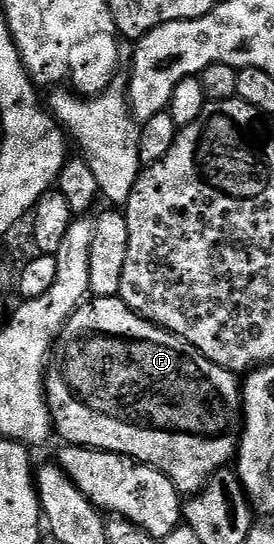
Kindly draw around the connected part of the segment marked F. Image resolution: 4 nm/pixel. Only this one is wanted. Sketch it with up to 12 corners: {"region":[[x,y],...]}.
{"region":[[118,296],[45,374],[64,442],[198,493],[236,456],[241,385]]}

